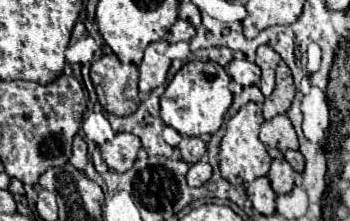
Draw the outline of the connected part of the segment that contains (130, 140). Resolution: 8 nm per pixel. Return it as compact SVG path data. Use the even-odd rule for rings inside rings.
M117 133L115 139L107 141L101 147L101 153L103 153L103 161L107 163L109 169L113 169L117 173L125 173L133 167L139 149L141 149L141 141L135 135Z

